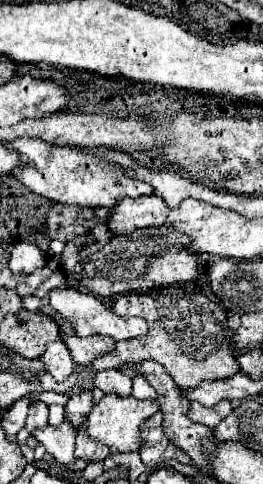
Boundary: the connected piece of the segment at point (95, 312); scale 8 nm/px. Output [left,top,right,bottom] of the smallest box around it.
[49,287,147,341]

